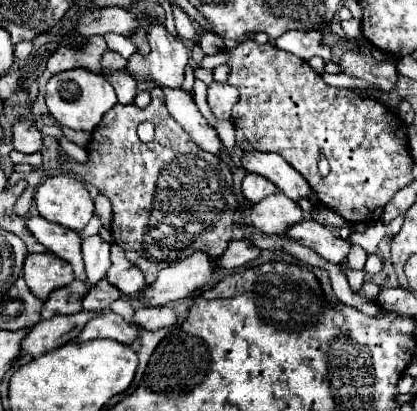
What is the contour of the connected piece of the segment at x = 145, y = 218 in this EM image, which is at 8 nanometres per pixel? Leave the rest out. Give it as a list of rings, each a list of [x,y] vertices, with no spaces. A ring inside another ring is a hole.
[[[161,87],[151,89],[151,103],[145,109],[117,103],[103,117],[101,125],[93,131],[87,145],[87,155],[87,163],[77,163],[71,157],[59,157],[59,163],[65,167],[65,171],[71,171],[79,175],[85,183],[95,185],[97,191],[111,201],[113,241],[117,241],[117,245],[121,245],[121,249],[125,251],[127,259],[143,271],[147,285],[157,279],[157,273],[163,267],[177,263],[197,251],[217,259],[217,255],[227,249],[233,235],[233,213],[237,209],[231,171],[223,159],[199,149],[179,127],[179,123],[169,115]],[[141,121],[151,121],[155,125],[155,137],[151,143],[141,143],[137,137],[137,125]]]

